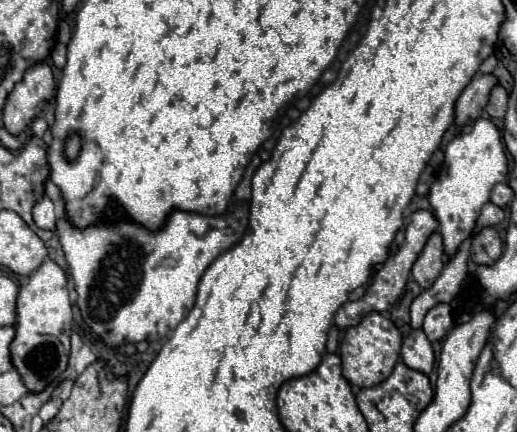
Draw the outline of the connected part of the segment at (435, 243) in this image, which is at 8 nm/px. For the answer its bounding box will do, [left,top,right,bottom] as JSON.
[412,233,444,289]

